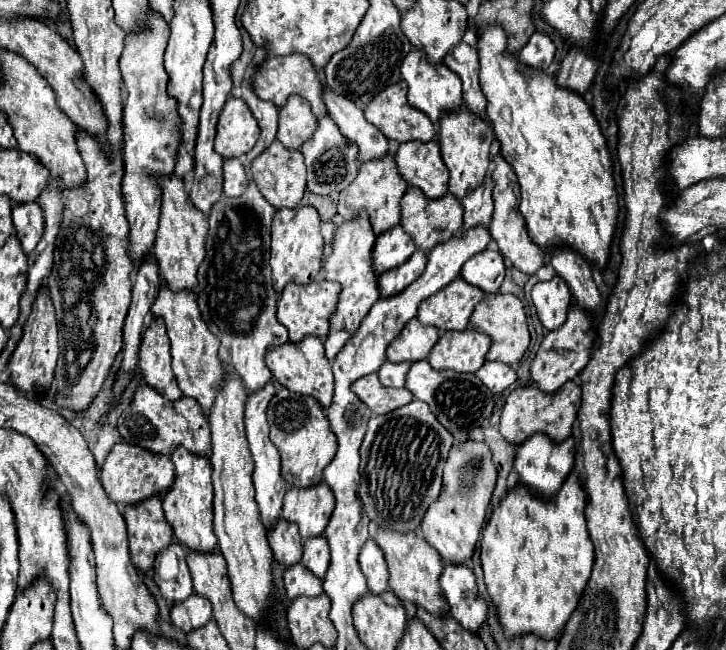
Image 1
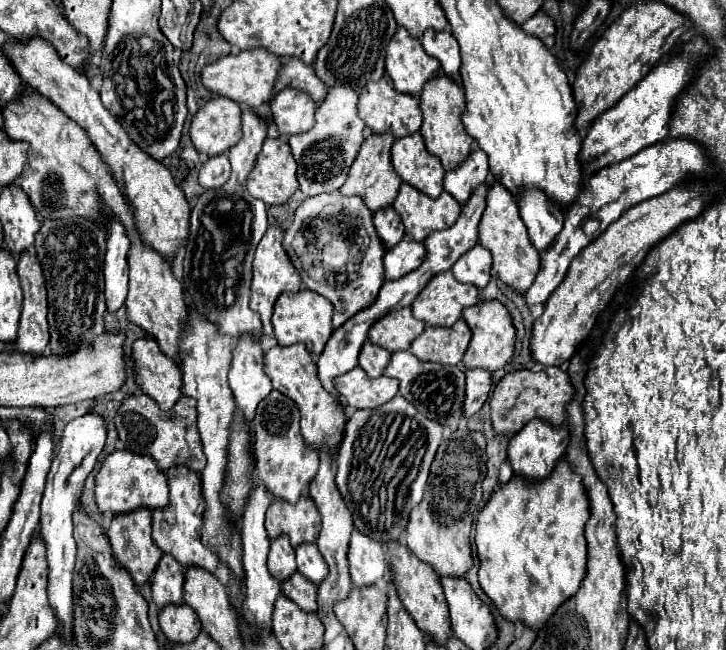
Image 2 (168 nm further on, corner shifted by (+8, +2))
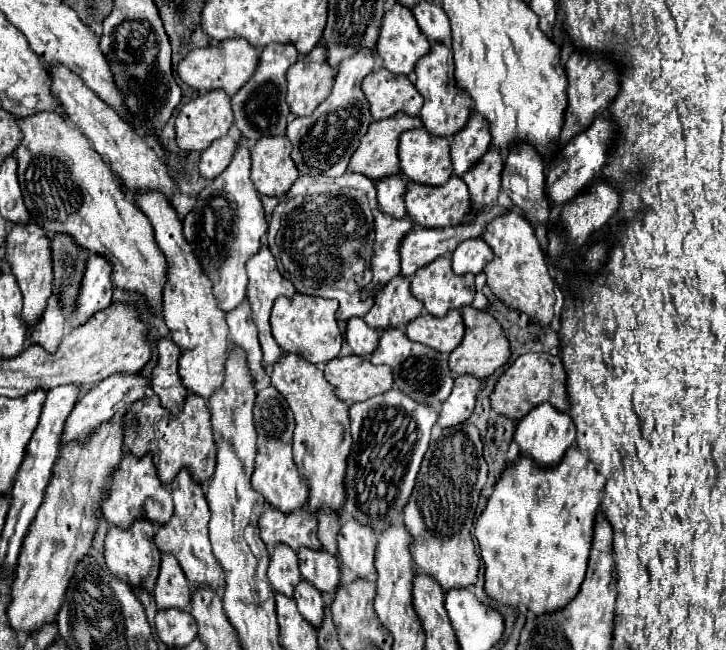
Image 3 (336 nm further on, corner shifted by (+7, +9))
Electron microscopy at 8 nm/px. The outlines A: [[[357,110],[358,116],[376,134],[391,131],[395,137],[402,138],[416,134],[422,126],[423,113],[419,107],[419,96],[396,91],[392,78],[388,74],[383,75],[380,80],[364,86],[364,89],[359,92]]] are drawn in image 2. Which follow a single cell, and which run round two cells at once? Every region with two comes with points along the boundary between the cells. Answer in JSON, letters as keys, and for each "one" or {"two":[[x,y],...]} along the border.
{"A":"one"}

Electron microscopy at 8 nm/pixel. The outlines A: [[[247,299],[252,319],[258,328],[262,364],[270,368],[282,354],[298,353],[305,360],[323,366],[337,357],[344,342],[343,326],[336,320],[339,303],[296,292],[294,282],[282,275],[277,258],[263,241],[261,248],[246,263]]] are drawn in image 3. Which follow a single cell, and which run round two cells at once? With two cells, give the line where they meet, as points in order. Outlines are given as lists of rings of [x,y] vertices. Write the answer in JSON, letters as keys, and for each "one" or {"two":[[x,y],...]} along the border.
{"A":{"two":[[296,293],[289,296],[280,295],[272,303],[270,310],[271,335],[284,352]]}}

